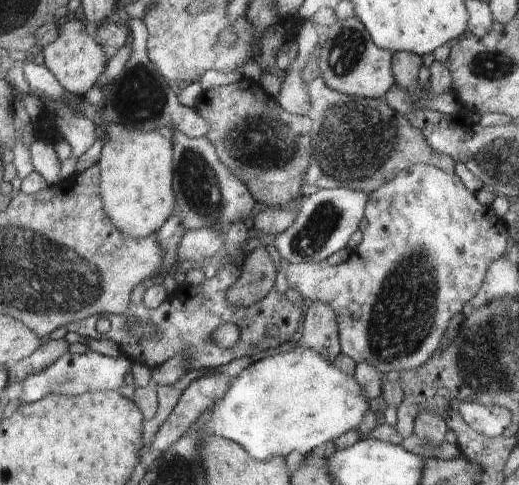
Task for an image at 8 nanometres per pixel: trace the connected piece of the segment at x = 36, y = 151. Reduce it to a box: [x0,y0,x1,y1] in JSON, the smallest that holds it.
[30,140,61,186]

